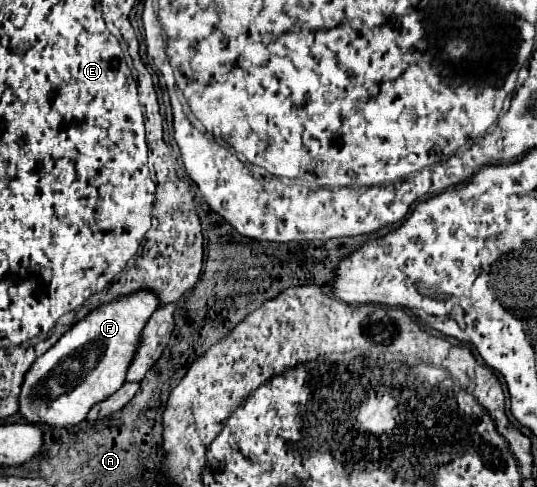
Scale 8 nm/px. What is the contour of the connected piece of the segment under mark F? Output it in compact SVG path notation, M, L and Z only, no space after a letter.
M139 290L131 296L117 298L95 312L91 312L87 318L79 320L71 326L69 332L61 336L61 340L51 346L43 356L39 356L31 370L25 374L23 390L19 394L19 412L25 422L31 424L47 424L51 428L67 428L77 426L83 422L91 410L93 404L103 402L103 398L109 398L113 392L117 392L125 382L127 366L131 364L131 358L139 346L139 336L151 314L157 310L157 296L151 290Z

